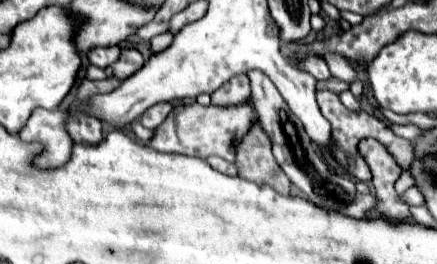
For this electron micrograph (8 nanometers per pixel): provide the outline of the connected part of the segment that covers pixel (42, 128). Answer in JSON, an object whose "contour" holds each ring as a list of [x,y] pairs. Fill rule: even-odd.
{"contour":[[[36,109],[28,123],[20,129],[24,141],[44,143],[44,155],[36,159],[40,167],[60,167],[68,161],[68,155],[72,151],[72,139],[64,129],[66,117],[68,111]]]}

